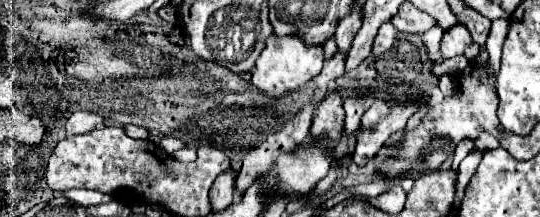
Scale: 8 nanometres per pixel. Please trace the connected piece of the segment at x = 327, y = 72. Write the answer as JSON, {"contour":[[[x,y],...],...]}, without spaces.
{"contour":[[[338,50],[330,60],[324,62],[322,72],[314,80],[314,84],[316,84],[316,94],[314,94],[316,102],[326,94],[326,86],[328,86],[330,80],[336,80],[336,78],[344,76],[344,72],[346,72],[344,64],[346,64],[346,54],[342,50]]]}

